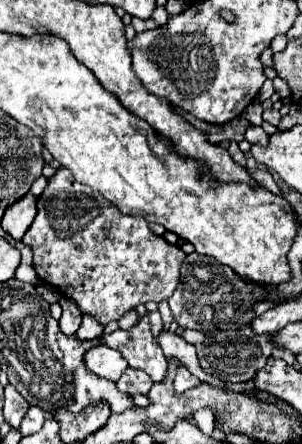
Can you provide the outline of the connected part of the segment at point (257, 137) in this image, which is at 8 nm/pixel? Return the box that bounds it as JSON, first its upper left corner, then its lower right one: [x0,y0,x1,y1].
[246,125,268,147]

